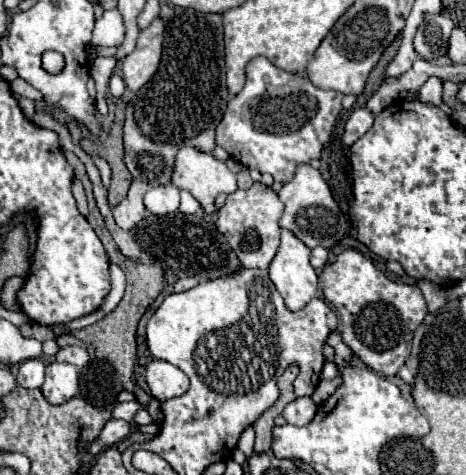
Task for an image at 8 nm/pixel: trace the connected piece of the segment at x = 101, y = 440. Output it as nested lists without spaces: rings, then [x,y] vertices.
[[[111,418],[111,420],[103,426],[103,430],[99,432],[97,440],[91,444],[89,452],[91,452],[93,456],[97,456],[97,454],[103,452],[105,448],[111,448],[111,446],[119,444],[125,436],[129,436],[129,432],[131,432],[131,426],[129,426],[127,422]]]

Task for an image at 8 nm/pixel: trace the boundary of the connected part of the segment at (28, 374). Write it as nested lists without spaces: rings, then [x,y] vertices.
[[[31,358],[31,360],[21,362],[17,382],[23,388],[41,388],[43,376],[45,376],[45,364],[39,358]]]

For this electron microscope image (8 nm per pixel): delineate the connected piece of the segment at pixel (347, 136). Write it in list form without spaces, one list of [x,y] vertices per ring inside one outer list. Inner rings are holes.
[[[357,108],[353,110],[353,114],[349,116],[347,124],[345,124],[345,134],[343,134],[343,144],[345,146],[353,146],[355,140],[359,140],[369,128],[373,126],[373,116],[371,112],[367,112],[365,108]]]

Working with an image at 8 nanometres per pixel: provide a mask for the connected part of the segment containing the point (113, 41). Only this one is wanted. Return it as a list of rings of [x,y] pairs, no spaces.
[[[109,10],[103,12],[103,16],[95,22],[95,30],[93,30],[93,44],[99,46],[121,46],[121,42],[125,40],[125,22],[123,16],[119,14],[119,10]]]

